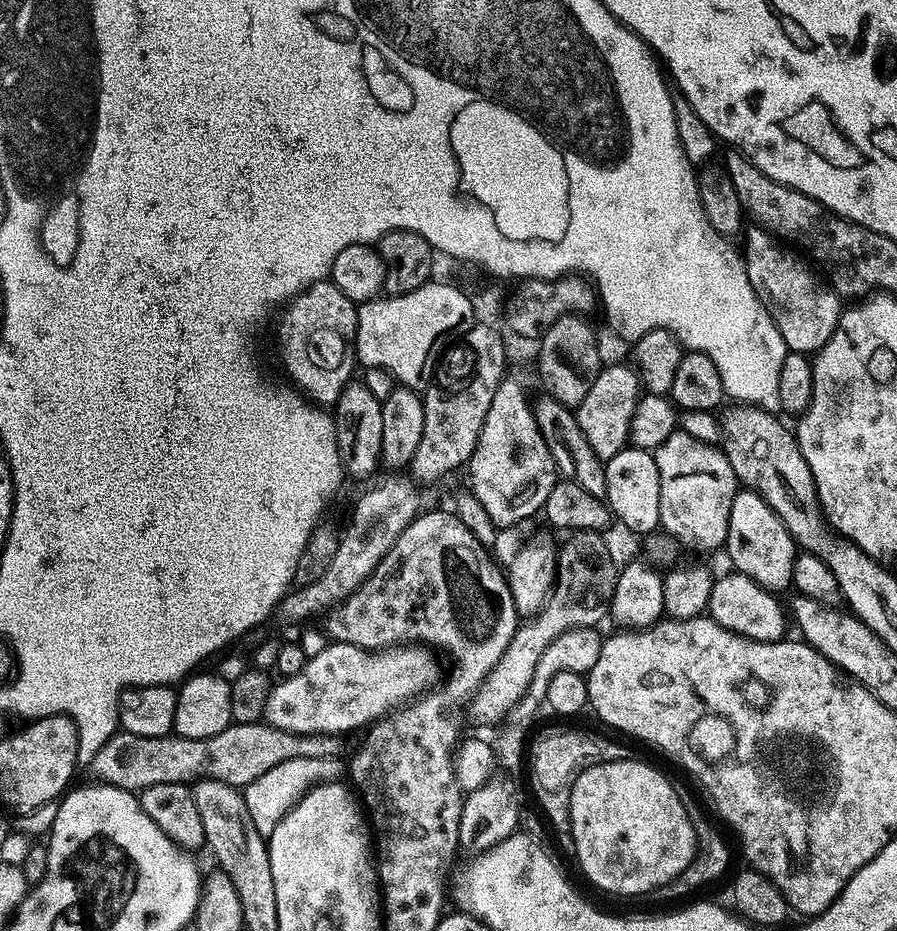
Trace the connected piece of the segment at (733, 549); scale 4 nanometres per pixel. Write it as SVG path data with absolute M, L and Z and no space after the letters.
M751 490L737 491L734 502L730 506L730 522L728 523L728 539L726 553L732 564L744 576L753 580L753 585L773 594L780 594L783 588L791 589L792 570L798 553L798 545L788 532L788 527L781 522L776 511Z

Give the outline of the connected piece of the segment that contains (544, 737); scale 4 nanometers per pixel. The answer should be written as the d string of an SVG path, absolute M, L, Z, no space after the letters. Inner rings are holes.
M544 728L536 737L531 737L530 748L532 753L528 756L528 772L532 775L532 792L536 795L536 800L540 803L540 808L544 811L546 819L552 823L552 828L558 835L567 837L572 830L570 822L570 794L572 787L582 770L586 770L595 764L605 764L615 760L631 760L634 752L631 752L624 744L619 744L616 740L611 740L608 736L603 736L600 732L591 732L588 728Z

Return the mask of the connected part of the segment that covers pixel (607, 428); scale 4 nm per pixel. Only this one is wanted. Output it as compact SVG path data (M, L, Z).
M612 364L601 367L598 378L594 378L594 386L590 386L590 394L582 398L580 407L575 409L576 428L584 435L588 448L606 462L614 458L629 443L630 418L634 418L636 401L642 395L640 377L635 367L624 364Z

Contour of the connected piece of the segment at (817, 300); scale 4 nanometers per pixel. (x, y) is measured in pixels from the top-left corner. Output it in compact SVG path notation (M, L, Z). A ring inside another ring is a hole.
M759 226L749 227L747 232L748 241L742 247L742 259L744 267L748 269L748 281L752 283L760 303L767 306L788 351L805 354L819 352L840 321L841 297L831 287L823 288L812 273L813 265L807 259L804 261L802 257L795 256L791 247L777 242Z

